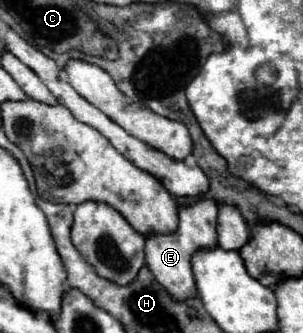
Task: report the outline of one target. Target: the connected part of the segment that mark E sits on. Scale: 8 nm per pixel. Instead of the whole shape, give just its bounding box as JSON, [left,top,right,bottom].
[146,199,218,301]

